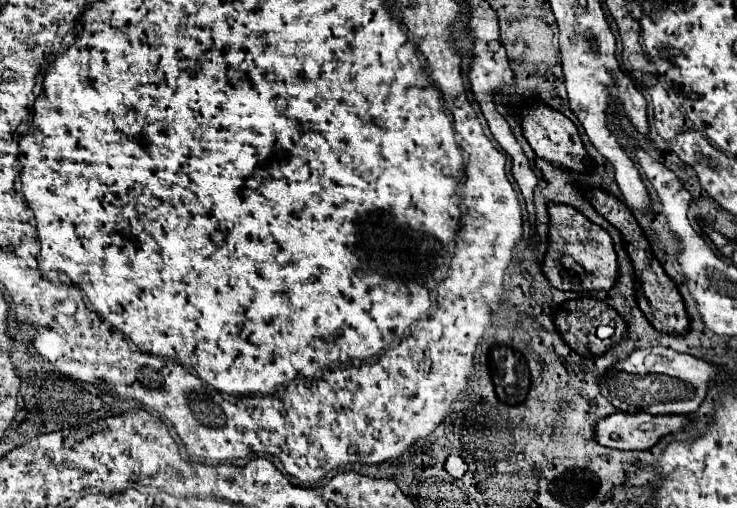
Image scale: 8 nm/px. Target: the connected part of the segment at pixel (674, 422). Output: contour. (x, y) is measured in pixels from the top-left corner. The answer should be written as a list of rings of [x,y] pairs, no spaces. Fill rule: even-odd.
[[[617,412],[617,414],[601,418],[595,424],[595,442],[607,448],[617,448],[617,450],[649,450],[661,436],[673,434],[681,426],[683,426],[683,416],[651,416],[645,412],[637,412],[637,414]],[[643,424],[653,424],[653,428],[643,430]]]

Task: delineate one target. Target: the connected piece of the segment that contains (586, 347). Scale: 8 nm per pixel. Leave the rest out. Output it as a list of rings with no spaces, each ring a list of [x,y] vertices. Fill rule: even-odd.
[[[589,298],[569,300],[569,302],[561,304],[561,306],[557,308],[557,312],[553,312],[553,322],[557,324],[557,332],[561,334],[561,338],[565,340],[565,344],[567,344],[573,352],[577,352],[577,354],[581,354],[581,356],[585,356],[585,358],[587,358],[587,356],[593,358],[593,356],[605,354],[605,352],[611,348],[611,344],[619,342],[619,340],[623,338],[623,334],[625,334],[625,322],[621,320],[621,316],[619,316],[611,306],[605,306],[601,300],[589,300]],[[601,324],[607,324],[607,326],[615,328],[615,334],[613,334],[609,340],[599,340],[599,338],[595,336],[595,330],[597,330],[597,326],[601,326]]]

